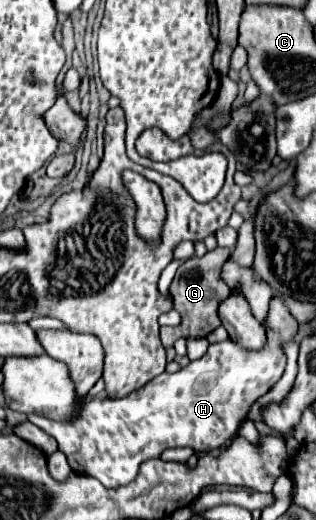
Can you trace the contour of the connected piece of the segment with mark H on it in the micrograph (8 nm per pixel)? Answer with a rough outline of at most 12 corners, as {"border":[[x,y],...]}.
{"border":[[298,322],[232,340],[70,422],[28,414],[72,470],[120,488],[166,448],[210,452],[286,366]]}

